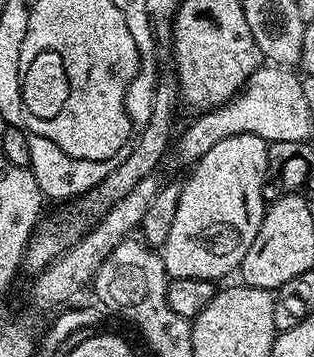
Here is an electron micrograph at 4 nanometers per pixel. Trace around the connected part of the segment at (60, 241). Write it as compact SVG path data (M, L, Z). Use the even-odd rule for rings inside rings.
M166 73L166 76L159 78L157 82L155 82L154 85L154 100L152 101L152 113L148 117L148 125L144 125L144 129L138 134L137 139L134 140L131 148L129 151L127 151L126 156L120 160L119 163L116 163L114 165L114 168L112 169L112 173L108 173L108 177L104 177L101 181L101 183L98 184L97 187L93 187L91 191L86 192L85 195L75 198L73 201L67 202L65 205L59 206L62 207L59 209L58 212L55 213L54 216L49 219L49 217L43 218L41 222L39 222L38 226L34 229L34 234L30 236L30 244L26 247L26 256L24 258L24 267L25 270L30 270L30 273L37 273L39 271L43 271L47 267L47 265L50 264L51 261L53 261L56 257L60 257L64 252L67 251L76 241L80 241L83 237L83 235L86 234L87 231L90 230L91 227L94 226L95 223L98 222L99 219L102 218L102 216L107 215L109 211L112 209L112 205L116 205L116 201L120 201L120 197L128 197L128 193L132 193L132 189L136 189L136 185L140 185L140 181L144 181L145 179L151 178L155 174L154 170L158 167L158 162L161 161L162 158L167 158L168 155L168 148L171 146L172 143L172 136L175 134L174 131L174 110L177 109L177 107L180 107L180 96L178 94L178 80L174 78L173 74Z

